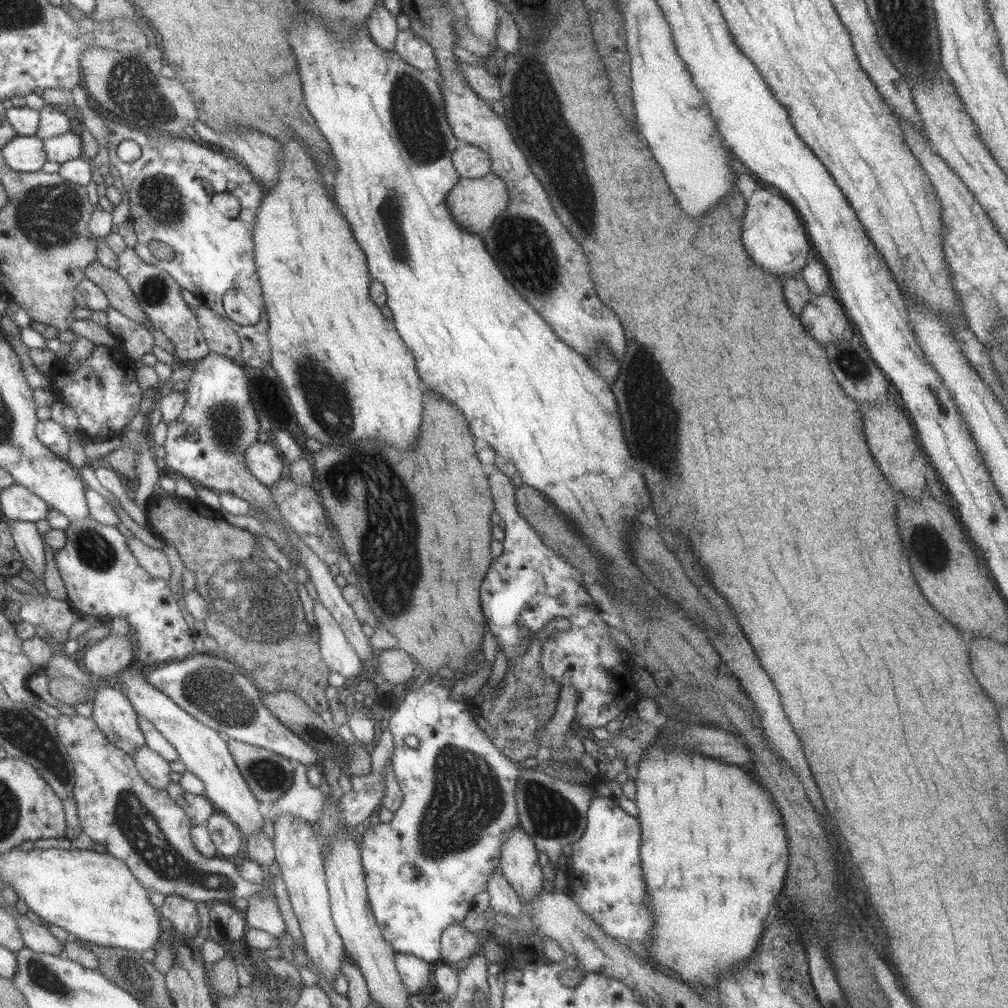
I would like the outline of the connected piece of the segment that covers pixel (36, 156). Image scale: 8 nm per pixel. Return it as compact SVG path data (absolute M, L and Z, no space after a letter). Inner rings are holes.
M16 135L1 148L5 163L16 172L36 172L47 161L43 140L34 135Z

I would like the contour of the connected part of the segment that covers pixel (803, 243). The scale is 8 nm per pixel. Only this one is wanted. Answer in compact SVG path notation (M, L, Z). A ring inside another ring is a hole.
M759 187L746 202L741 234L744 248L748 250L754 264L770 274L777 275L781 280L801 272L813 254L813 246L798 211L784 196L770 189Z

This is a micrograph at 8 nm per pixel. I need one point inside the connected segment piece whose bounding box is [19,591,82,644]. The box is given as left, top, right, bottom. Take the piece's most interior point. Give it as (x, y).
(53, 617)

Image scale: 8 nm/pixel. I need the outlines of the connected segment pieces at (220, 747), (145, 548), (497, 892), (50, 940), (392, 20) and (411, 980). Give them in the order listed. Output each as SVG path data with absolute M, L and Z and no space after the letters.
M125 668L116 675L121 678L124 694L130 699L138 715L148 718L152 724L165 736L178 752L180 761L186 771L192 771L204 781L204 796L213 802L217 811L224 813L241 830L246 838L264 828L264 817L260 812L257 798L252 794L248 783L242 778L241 771L233 759L228 744L217 730L202 724L198 719L180 708L161 690L154 688L145 679L146 670Z
M134 535L132 538L127 538L127 546L142 568L145 568L152 576L169 580L171 574L170 563L162 549L152 548Z
M500 867L491 874L487 891L491 896L490 915L500 913L518 920L521 913L524 912L521 898L506 880L506 877L500 871Z
M16 908L13 916L17 920L24 945L29 950L58 957L64 953L65 942L57 940L47 925L36 924L27 916L20 917Z
M380 3L374 9L374 13L370 15L366 24L370 39L374 41L376 46L382 50L395 50L396 38L399 32L396 25L396 16L385 8L384 3Z
M396 953L396 970L410 995L422 994L432 980L432 966L410 954Z

